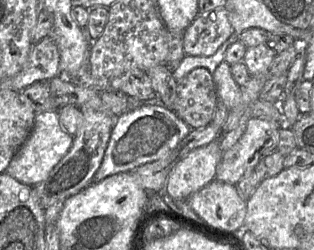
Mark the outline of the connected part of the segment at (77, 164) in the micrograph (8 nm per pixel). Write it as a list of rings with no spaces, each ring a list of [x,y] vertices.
[[[88,107],[78,108],[83,115],[82,123],[73,135],[71,148],[48,177],[34,186],[34,190],[45,208],[58,201],[65,201],[92,183],[94,175],[102,163],[114,123],[118,117],[112,112],[102,112]]]

